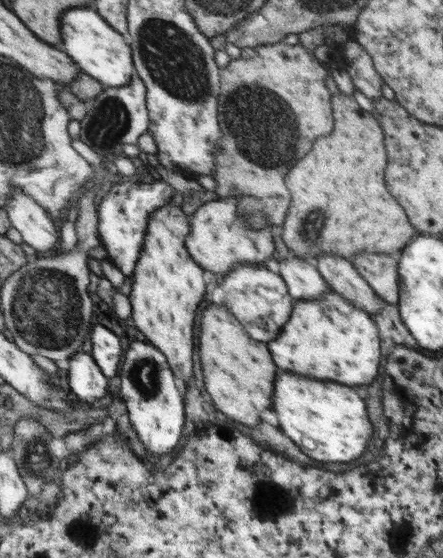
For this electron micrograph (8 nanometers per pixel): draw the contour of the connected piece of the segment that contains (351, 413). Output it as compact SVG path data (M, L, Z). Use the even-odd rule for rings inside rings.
M277 372L273 408L281 432L309 458L319 462L349 462L361 456L371 436L371 424L363 400L347 386L301 378L291 372Z

